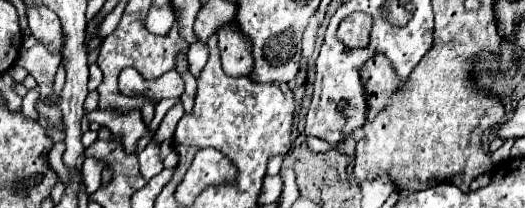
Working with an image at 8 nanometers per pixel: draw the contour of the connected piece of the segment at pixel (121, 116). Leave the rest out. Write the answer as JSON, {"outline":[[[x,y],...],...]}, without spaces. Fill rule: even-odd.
{"outline":[[[95,109],[88,112],[87,119],[101,119],[101,125],[109,127],[111,133],[123,135],[123,149],[125,153],[135,153],[137,141],[141,135],[145,135],[147,127],[141,121],[141,111],[121,111],[117,109]]]}

